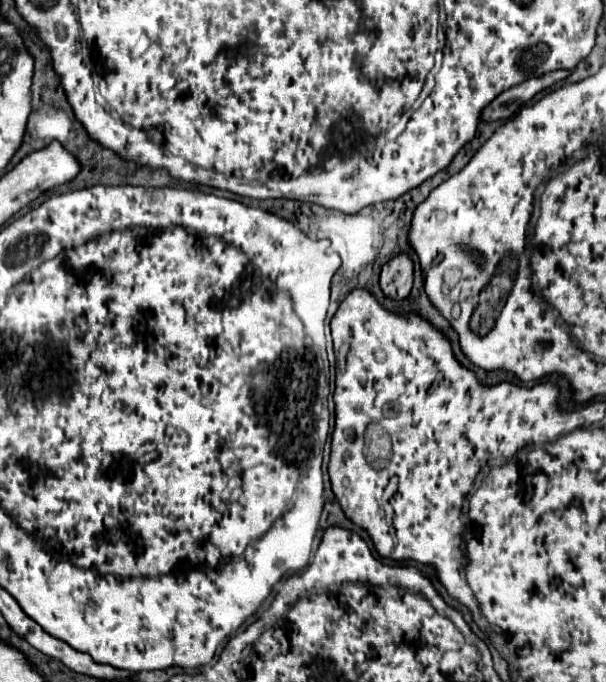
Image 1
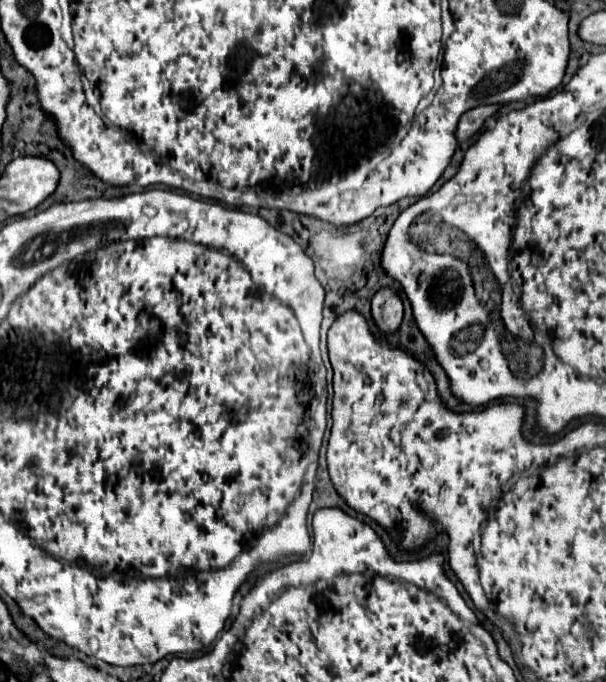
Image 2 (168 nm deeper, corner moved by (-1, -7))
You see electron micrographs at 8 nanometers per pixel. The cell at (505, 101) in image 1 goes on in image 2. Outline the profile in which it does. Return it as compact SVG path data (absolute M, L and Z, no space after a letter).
M477 106L477 108L465 112L465 116L461 116L459 126L457 126L457 132L455 132L457 140L459 142L465 142L467 138L471 138L497 108L499 106Z

